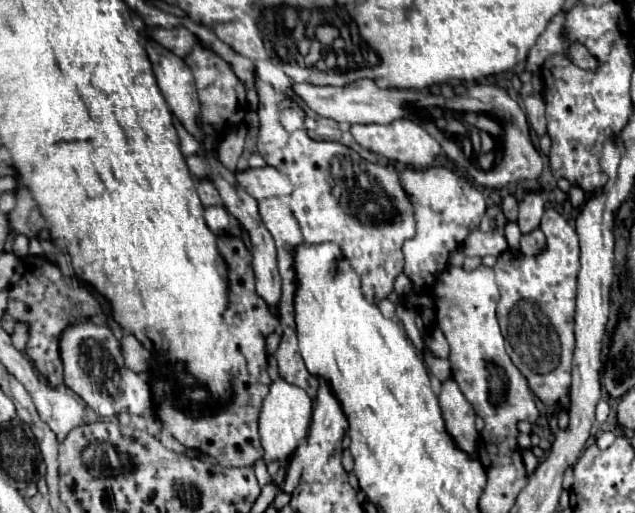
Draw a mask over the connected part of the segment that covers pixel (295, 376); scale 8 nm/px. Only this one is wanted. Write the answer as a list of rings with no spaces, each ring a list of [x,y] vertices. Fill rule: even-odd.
[[[282,337],[280,347],[274,353],[274,359],[278,361],[278,375],[286,383],[292,383],[296,387],[302,387],[310,397],[316,395],[318,379],[306,373],[306,367],[302,363],[302,357],[298,353],[298,345],[292,339]]]

